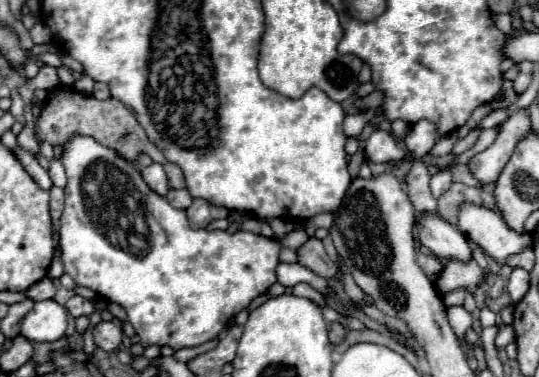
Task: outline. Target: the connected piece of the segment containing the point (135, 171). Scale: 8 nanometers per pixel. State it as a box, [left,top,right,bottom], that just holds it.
[60,136,280,350]

